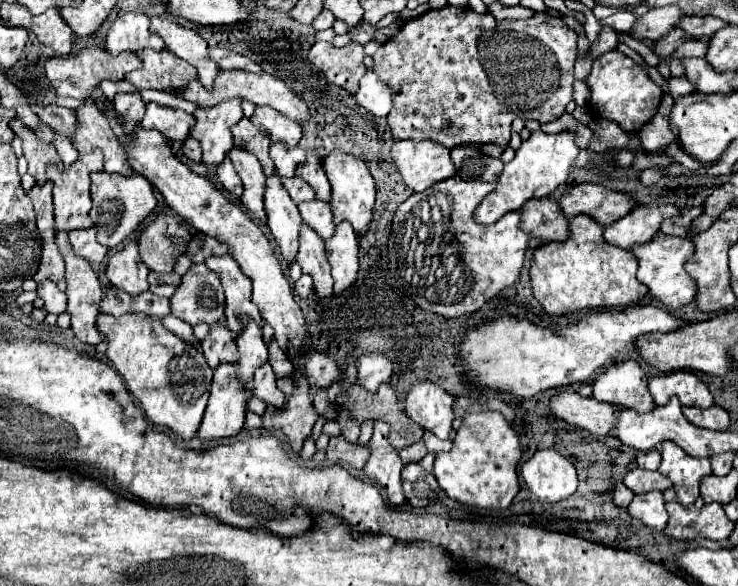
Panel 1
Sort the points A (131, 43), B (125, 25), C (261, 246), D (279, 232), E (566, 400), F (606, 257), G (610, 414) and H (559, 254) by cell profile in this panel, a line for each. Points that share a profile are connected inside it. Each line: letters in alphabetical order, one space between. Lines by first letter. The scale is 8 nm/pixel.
A B
C
D
E G
F H

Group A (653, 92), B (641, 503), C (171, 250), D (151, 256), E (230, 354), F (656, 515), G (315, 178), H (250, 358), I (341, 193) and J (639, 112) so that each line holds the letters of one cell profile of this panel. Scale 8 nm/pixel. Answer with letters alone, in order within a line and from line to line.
A J
B F
C D
E
G
H
I

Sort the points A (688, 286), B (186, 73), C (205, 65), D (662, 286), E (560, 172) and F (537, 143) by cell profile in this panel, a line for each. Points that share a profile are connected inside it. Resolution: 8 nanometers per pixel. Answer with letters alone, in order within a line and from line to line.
A D
B
C
E F

